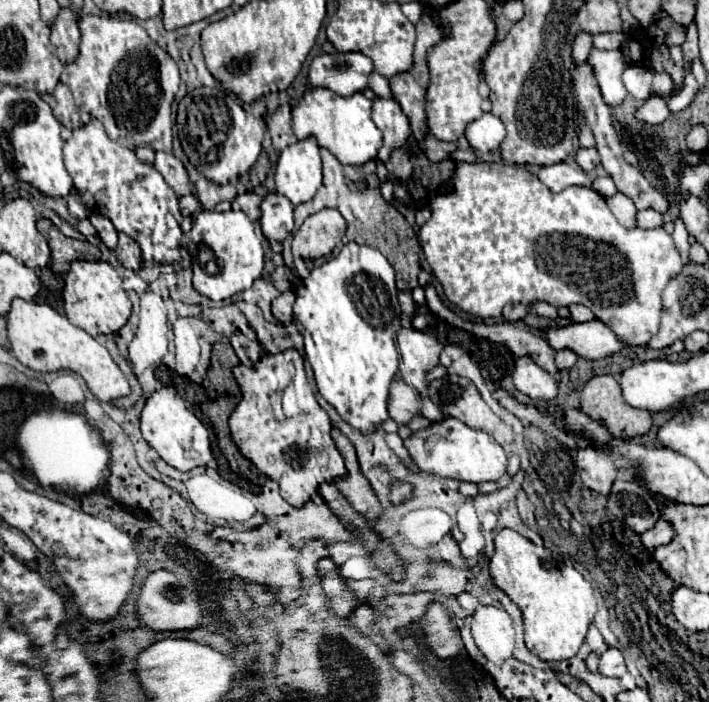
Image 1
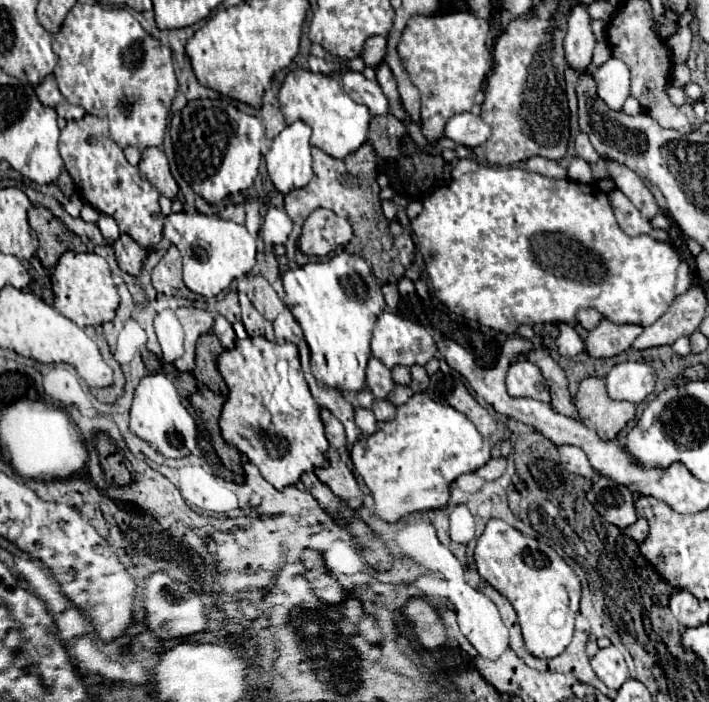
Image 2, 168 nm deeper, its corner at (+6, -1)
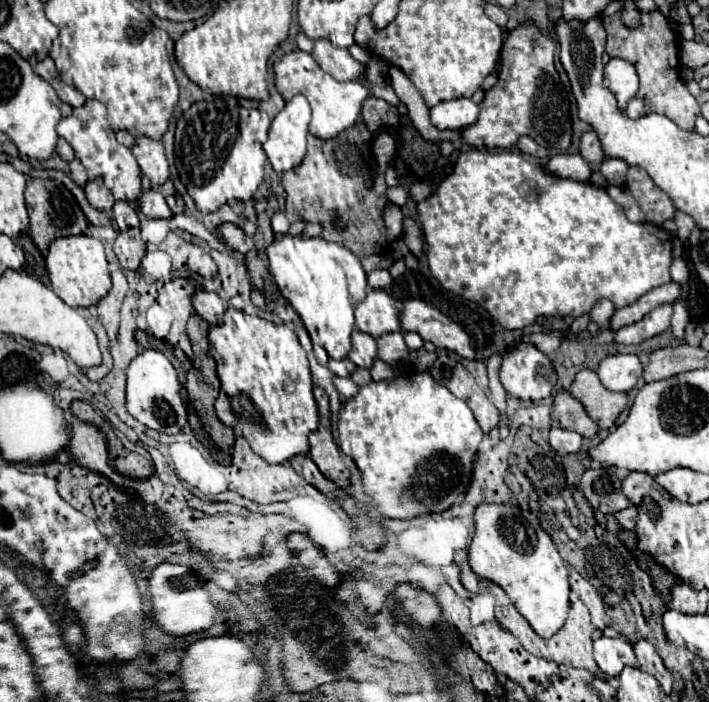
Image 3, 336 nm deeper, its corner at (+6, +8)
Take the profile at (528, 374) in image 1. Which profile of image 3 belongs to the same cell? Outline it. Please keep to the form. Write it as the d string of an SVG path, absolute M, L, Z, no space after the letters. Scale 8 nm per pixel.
M516 342L506 350L500 366L500 382L508 394L518 400L550 398L556 386L556 368L552 360L534 344Z

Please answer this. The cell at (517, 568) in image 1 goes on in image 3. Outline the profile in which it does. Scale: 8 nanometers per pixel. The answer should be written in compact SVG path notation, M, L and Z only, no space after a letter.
M480 504L474 510L476 530L468 546L470 568L494 584L498 584L516 610L530 622L540 638L556 634L568 614L568 566L558 554L552 538L540 526L540 520L530 510L520 510L514 504Z

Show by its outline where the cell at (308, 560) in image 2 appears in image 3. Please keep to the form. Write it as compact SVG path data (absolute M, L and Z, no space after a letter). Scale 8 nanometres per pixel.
M290 534L290 536L286 538L286 546L288 546L292 552L298 552L298 554L300 554L300 552L312 548L314 544L312 544L310 538L304 536L304 534Z

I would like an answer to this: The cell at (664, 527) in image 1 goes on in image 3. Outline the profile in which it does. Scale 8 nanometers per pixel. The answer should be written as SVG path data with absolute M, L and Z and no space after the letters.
M630 506L626 510L620 510L618 514L614 514L614 520L624 528L624 530L634 530L636 526L636 506Z

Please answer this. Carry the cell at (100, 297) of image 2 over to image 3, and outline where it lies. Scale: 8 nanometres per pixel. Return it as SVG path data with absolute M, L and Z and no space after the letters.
M80 234L80 236L56 238L50 244L50 250L46 256L46 268L48 268L50 282L52 282L52 290L72 308L96 304L102 296L108 294L112 286L104 246L100 240L92 236Z

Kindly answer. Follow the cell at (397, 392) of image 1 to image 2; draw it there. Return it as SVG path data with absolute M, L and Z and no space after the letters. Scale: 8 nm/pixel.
M372 357L368 361L368 369L366 369L366 385L374 393L376 399L388 401L388 395L394 391L396 381L392 377L392 371L388 367L384 367L378 359Z

